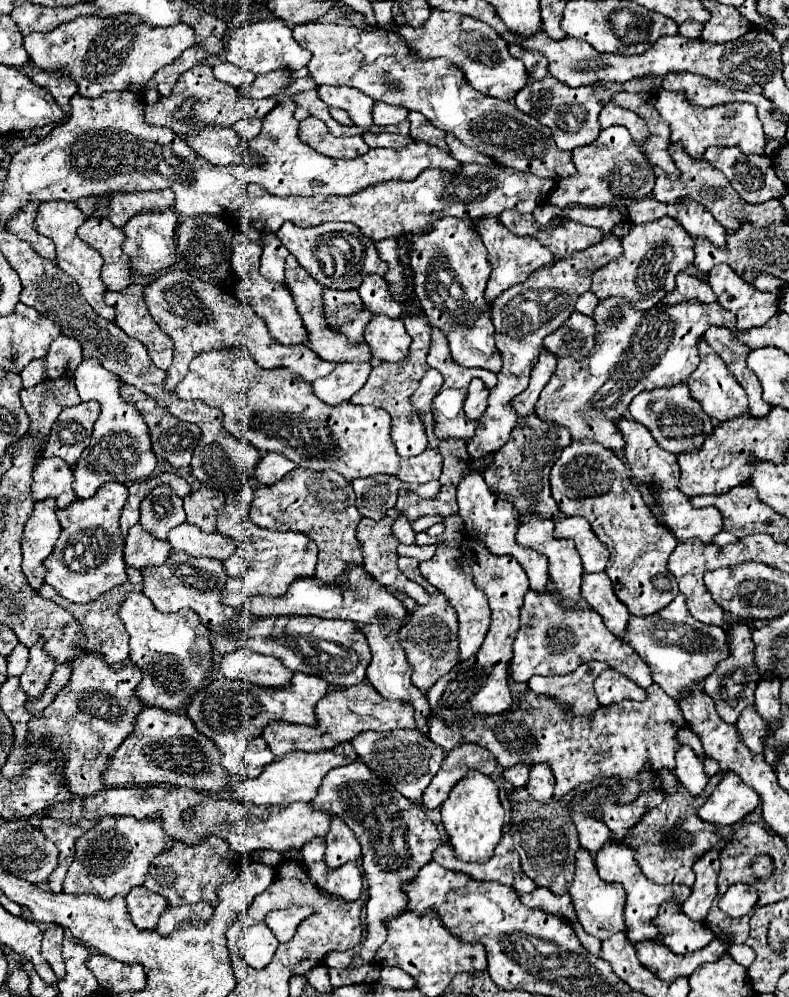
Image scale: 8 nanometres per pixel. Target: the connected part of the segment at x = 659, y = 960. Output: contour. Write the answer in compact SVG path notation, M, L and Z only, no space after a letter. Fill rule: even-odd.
M714 938L706 948L698 950L698 952L690 952L686 956L678 956L678 954L670 952L670 948L666 948L658 940L646 940L636 946L638 960L662 980L690 976L700 964L718 960L724 950L726 950L726 942L722 942L720 938Z

